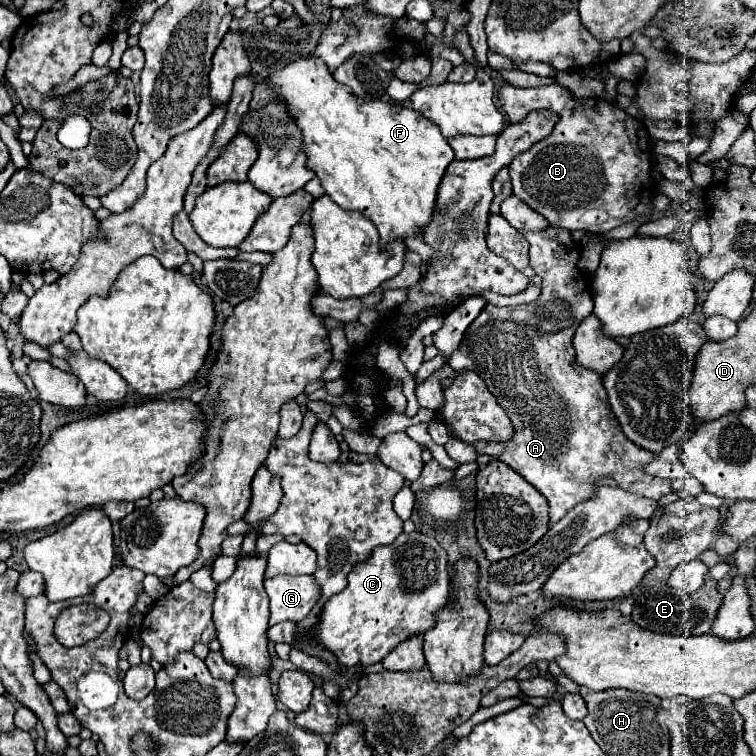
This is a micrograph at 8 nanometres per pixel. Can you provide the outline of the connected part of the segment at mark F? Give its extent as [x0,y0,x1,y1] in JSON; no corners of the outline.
[271,58,455,244]

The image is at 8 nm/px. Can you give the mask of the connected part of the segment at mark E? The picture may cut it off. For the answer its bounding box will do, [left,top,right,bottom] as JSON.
[633,576,723,634]

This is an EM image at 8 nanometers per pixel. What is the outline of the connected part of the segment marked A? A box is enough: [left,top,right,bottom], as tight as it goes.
[447,228,671,522]

